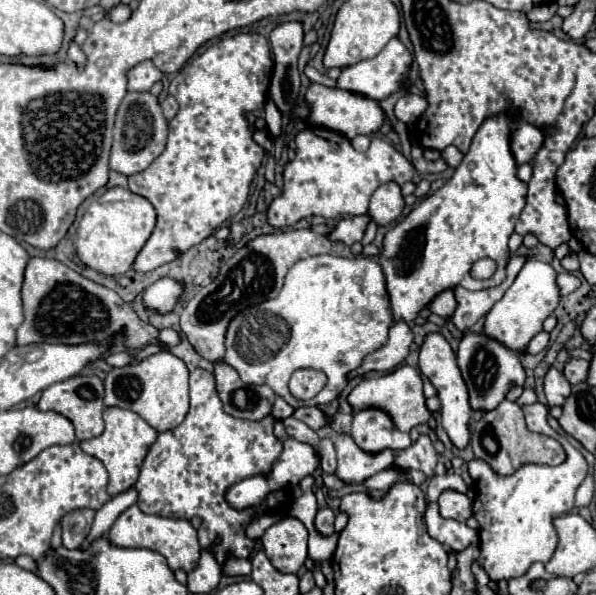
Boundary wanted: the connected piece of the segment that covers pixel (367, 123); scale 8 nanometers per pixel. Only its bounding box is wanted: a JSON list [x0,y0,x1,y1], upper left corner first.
[305,83,385,139]

